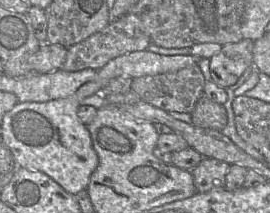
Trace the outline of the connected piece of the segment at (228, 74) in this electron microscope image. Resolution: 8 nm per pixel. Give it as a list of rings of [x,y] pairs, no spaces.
[[[242,39],[238,43],[223,45],[210,60],[211,80],[224,89],[234,85],[253,65],[254,41]]]

